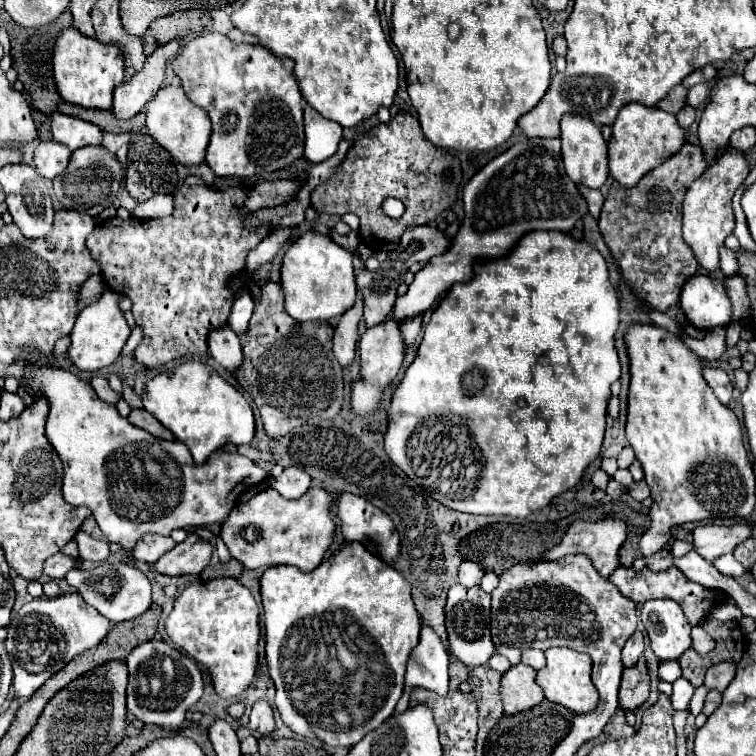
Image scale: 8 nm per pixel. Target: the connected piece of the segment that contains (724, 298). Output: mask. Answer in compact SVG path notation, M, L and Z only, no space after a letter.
M694 274L682 288L680 306L686 320L698 330L734 324L726 278Z

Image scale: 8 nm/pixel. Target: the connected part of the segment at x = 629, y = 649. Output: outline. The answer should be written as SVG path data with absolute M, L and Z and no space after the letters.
M636 630L636 632L628 638L628 642L626 642L624 650L622 650L622 664L624 664L626 668L634 666L642 652L644 652L644 636L642 636L642 632Z

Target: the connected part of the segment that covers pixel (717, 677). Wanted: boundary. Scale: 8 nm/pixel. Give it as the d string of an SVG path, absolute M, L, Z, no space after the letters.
M720 662L720 664L714 664L708 668L706 672L706 680L704 680L704 686L708 690L716 688L720 692L726 690L726 686L732 682L736 674L736 664L734 662Z

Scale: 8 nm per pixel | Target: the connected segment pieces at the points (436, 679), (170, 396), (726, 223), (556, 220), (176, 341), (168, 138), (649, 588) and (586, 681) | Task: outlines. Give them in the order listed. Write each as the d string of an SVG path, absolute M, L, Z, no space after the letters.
M422 626L420 642L412 650L408 658L408 670L406 670L406 686L404 694L398 702L408 704L408 698L414 688L426 688L438 696L448 694L448 654L440 642L440 638L428 628Z
M184 362L172 368L172 374L156 374L146 382L142 402L158 422L162 422L180 442L190 448L196 464L206 462L210 452L228 442L248 444L254 438L254 414L248 400L218 372L202 362Z
M730 146L714 160L714 164L704 170L698 180L692 182L684 196L684 242L692 248L698 264L708 272L714 272L718 268L718 248L734 230L732 196L746 180L748 172L750 162L746 160L744 152Z
M540 138L514 144L476 172L464 186L464 212L466 218L458 234L452 238L450 250L432 258L414 276L408 292L396 298L390 318L398 324L422 316L442 292L450 290L452 284L468 282L472 278L474 258L504 256L526 232L532 230L570 232L576 220L588 212L588 206L562 166L560 138Z
M188 176L182 186L174 192L176 212L168 218L158 220L104 220L98 222L96 230L86 238L86 246L96 262L102 266L102 276L110 290L128 296L134 306L132 314L138 326L144 330L144 338L136 348L134 356L146 368L158 368L172 360L178 360L186 354L206 354L208 352L208 332L216 326L226 324L232 308L232 292L226 282L240 274L246 268L246 254L254 248L266 234L268 228L256 228L248 232L242 226L246 214L236 210L236 204L242 204L246 190L230 188L226 192L216 192L208 188L198 176Z
M164 86L158 90L158 94L146 104L146 128L150 136L180 164L198 166L204 162L210 140L210 118L202 108L188 100L182 86Z
M620 566L618 570L614 570L614 574L610 574L610 582L614 582L624 596L632 598L632 600L638 602L638 604L642 604L642 602L646 602L646 600L652 600L652 598L670 598L670 600L676 600L676 602L682 606L682 610L684 610L684 614L686 614L686 618L688 618L688 622L690 622L692 626L700 624L702 618L708 614L708 610L710 610L714 604L718 606L718 604L724 602L724 594L722 594L722 592L718 592L718 590L708 590L708 588L704 588L704 586L698 586L696 582L686 580L686 576L684 576L676 566L672 566L672 568L668 570L668 576L654 574L654 572L650 572L648 568L636 572L632 566L630 566L630 568Z
M564 646L550 648L544 654L546 654L546 666L542 670L538 670L538 674L536 674L536 682L544 690L544 696L550 702L560 704L576 714L592 712L598 704L598 690L592 686L592 680L590 680L590 670L592 670L590 656L574 652L574 650L564 648Z

